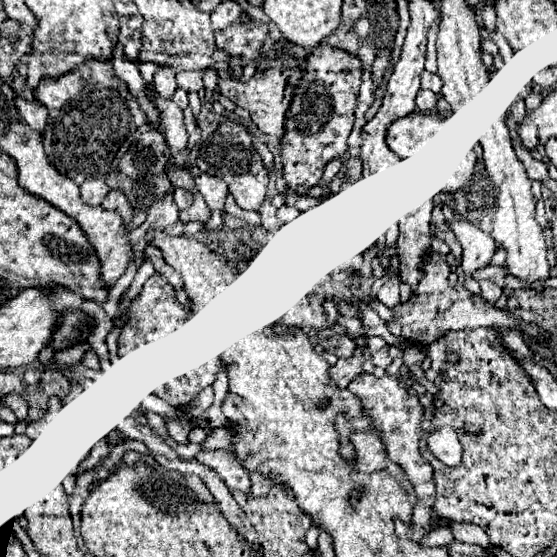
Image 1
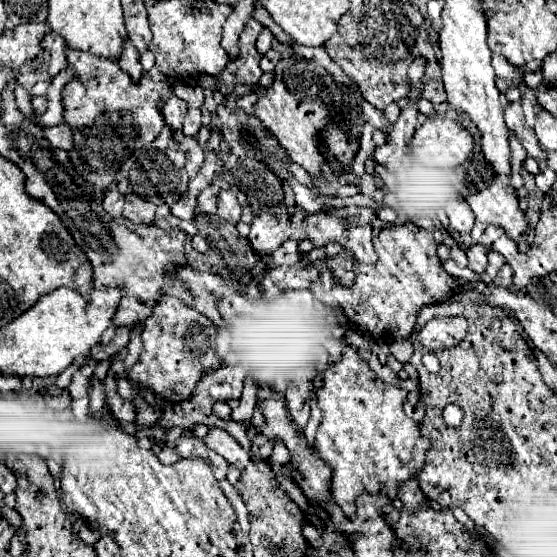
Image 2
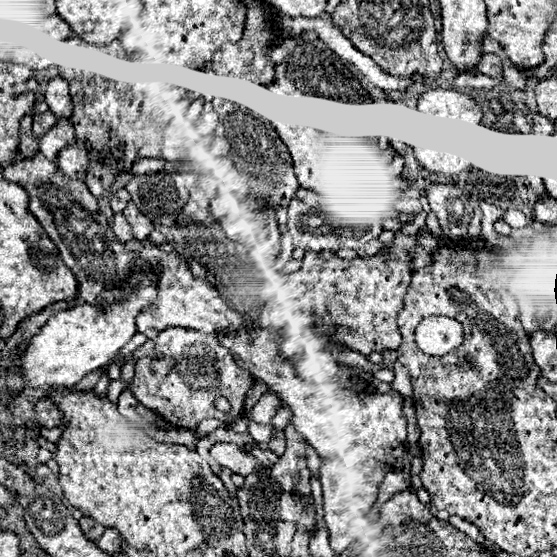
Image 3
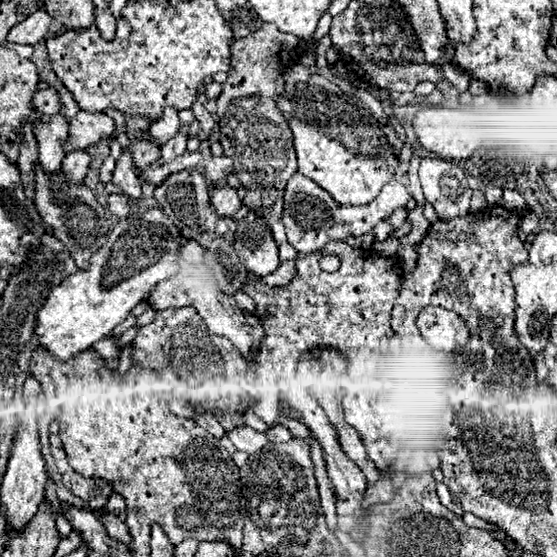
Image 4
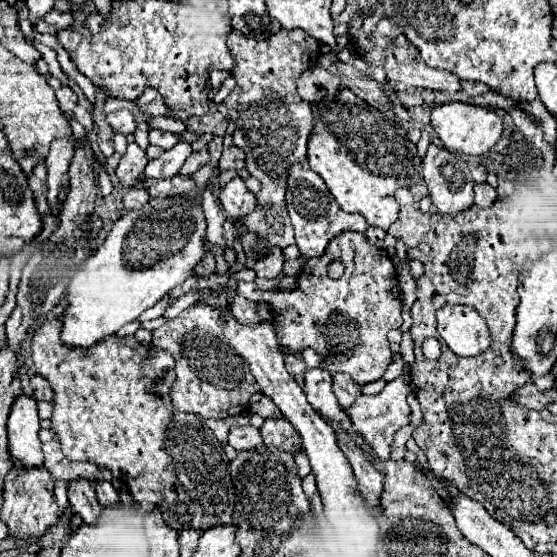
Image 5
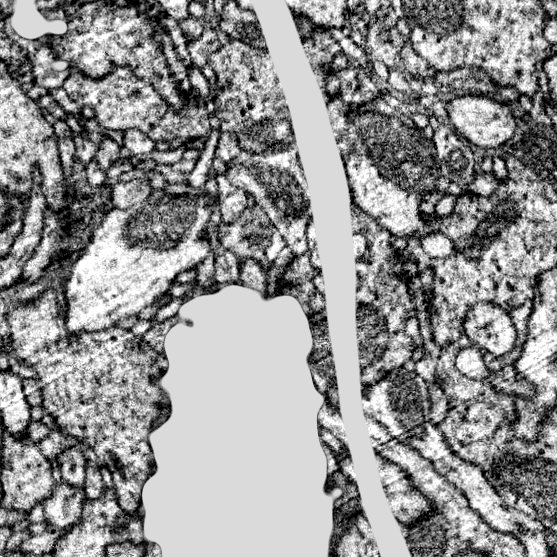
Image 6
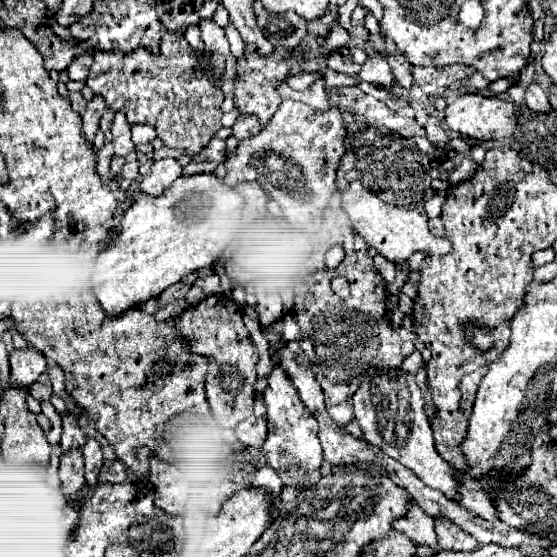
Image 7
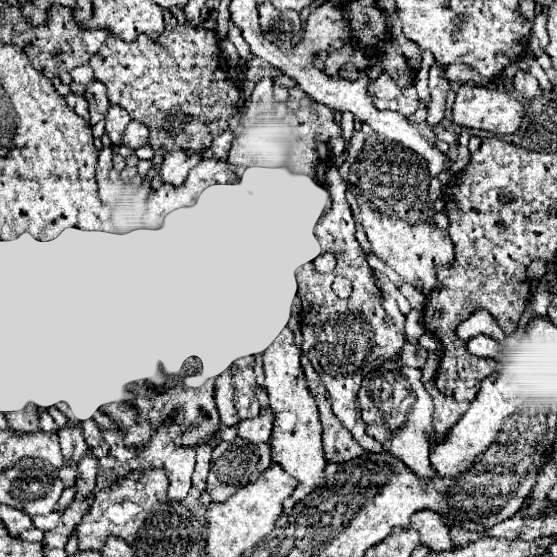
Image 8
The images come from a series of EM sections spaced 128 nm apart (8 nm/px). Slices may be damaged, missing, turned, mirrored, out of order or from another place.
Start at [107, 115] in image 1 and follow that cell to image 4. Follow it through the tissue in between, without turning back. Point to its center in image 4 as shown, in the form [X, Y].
[175, 43]

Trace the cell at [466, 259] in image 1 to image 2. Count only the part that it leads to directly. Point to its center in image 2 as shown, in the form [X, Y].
[461, 217]

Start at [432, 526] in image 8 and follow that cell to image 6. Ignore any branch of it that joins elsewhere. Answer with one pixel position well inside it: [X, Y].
[401, 500]

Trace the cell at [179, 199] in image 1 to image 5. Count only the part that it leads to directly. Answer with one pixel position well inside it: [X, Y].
[234, 159]

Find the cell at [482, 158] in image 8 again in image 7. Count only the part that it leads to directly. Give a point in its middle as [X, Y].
[510, 210]

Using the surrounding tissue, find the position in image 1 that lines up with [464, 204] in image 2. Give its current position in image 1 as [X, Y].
[477, 219]

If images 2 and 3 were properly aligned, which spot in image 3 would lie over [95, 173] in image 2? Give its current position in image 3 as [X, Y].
[95, 196]

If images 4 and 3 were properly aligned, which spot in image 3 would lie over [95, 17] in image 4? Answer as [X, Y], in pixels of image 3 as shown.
[113, 14]

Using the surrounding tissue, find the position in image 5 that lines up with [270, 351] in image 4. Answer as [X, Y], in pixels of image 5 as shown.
[279, 350]

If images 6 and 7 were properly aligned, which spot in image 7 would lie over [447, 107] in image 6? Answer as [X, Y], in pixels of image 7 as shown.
[436, 110]

